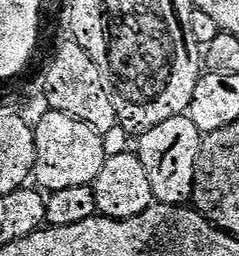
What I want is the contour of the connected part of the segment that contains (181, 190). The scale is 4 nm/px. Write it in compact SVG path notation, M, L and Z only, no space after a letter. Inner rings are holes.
M187 114L176 115L162 123L153 124L140 139L136 153L149 172L155 200L163 206L182 207L194 191L196 163L204 133Z

